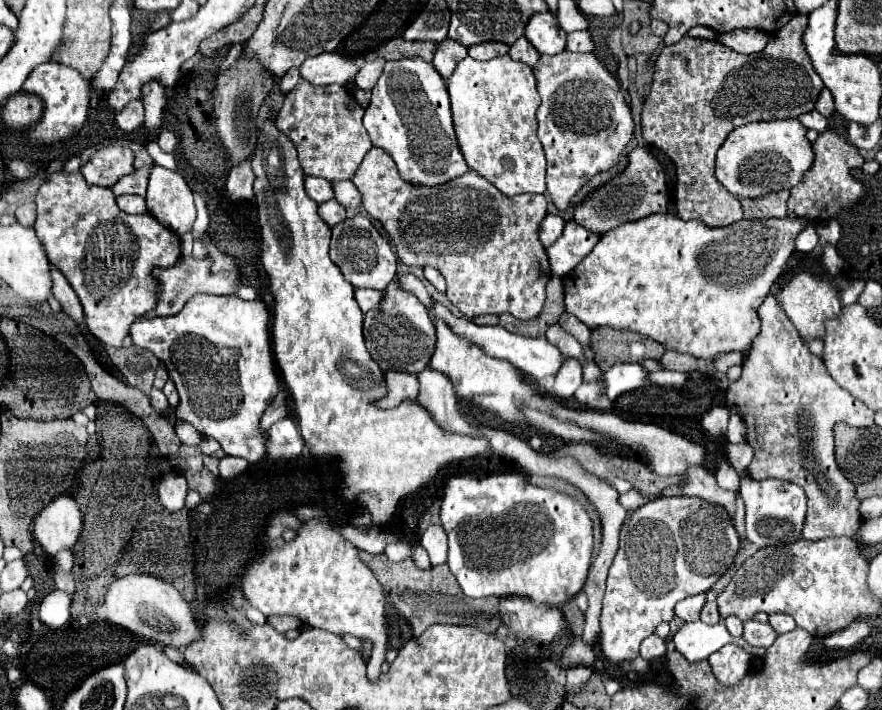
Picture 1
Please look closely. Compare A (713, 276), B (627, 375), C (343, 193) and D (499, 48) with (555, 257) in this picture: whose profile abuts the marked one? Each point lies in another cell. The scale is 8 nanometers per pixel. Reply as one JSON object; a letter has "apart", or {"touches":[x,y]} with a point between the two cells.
{"A":{"touches":[583,257]},"B":"apart","C":"apart","D":"apart"}

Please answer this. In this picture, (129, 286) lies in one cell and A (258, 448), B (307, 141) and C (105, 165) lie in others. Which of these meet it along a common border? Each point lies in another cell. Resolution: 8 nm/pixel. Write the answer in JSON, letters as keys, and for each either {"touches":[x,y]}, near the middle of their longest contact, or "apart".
{"A":{"touches":[133,323]},"B":"apart","C":{"touches":[93,183]}}

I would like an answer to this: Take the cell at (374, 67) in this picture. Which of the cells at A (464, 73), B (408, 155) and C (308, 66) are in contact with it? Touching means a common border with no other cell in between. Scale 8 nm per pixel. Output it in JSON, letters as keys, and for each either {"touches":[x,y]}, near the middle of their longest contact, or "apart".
{"A":"apart","B":{"touches":[380,75]},"C":{"touches":[357,73]}}

